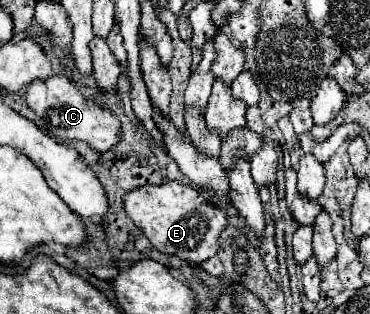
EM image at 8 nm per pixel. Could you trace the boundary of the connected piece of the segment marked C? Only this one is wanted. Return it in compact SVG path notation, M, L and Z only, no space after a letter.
M65 76L31 82L25 92L25 102L39 118L43 118L47 132L57 140L81 140L97 152L105 152L119 142L119 120L109 110L101 110L87 100Z

